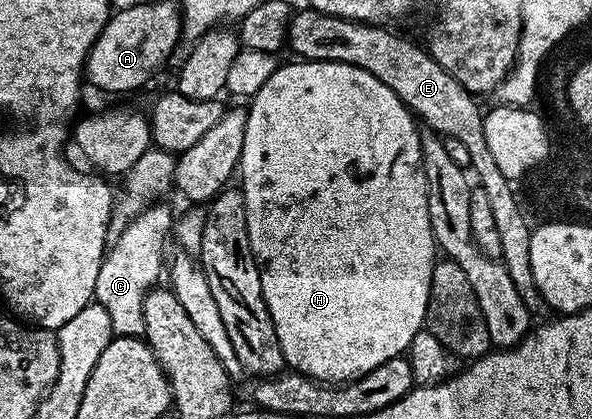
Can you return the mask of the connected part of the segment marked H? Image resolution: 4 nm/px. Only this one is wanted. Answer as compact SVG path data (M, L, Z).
M293 62L297 63L278 66L277 71L271 73L267 85L263 85L263 89L252 96L250 103L253 104L248 104L243 153L239 164L239 190L245 194L251 253L257 262L263 297L271 313L285 362L292 370L302 371L320 383L336 385L349 383L371 373L371 369L383 365L383 361L404 356L415 333L425 327L431 273L435 262L435 244L429 216L429 186L421 160L418 120L394 91L387 89L387 85L383 85L383 81L371 73L346 63Z

